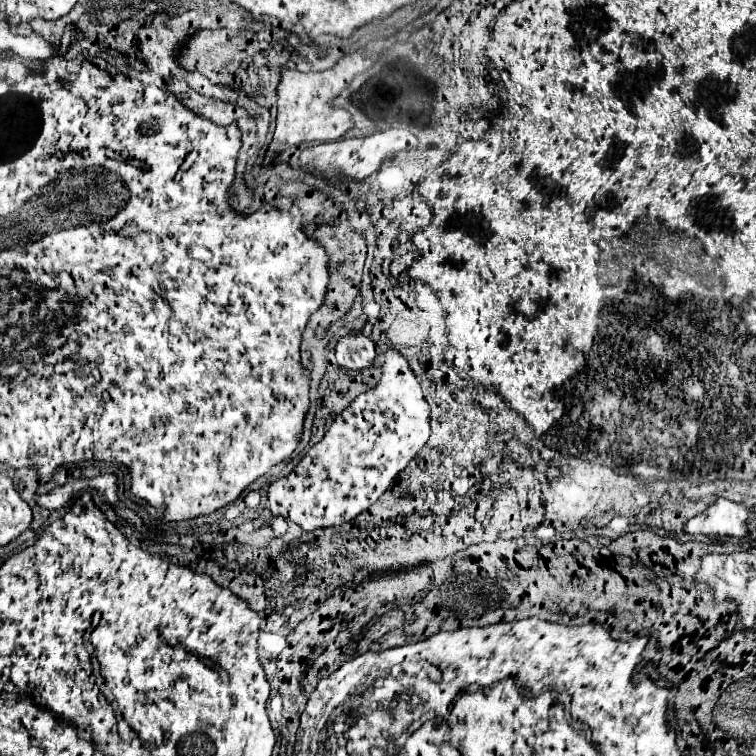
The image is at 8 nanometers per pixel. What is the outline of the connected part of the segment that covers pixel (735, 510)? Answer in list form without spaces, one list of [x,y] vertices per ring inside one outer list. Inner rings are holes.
[[[717,499],[703,513],[695,515],[683,525],[689,535],[733,535],[743,537],[743,523],[747,521],[747,507],[729,499]]]

